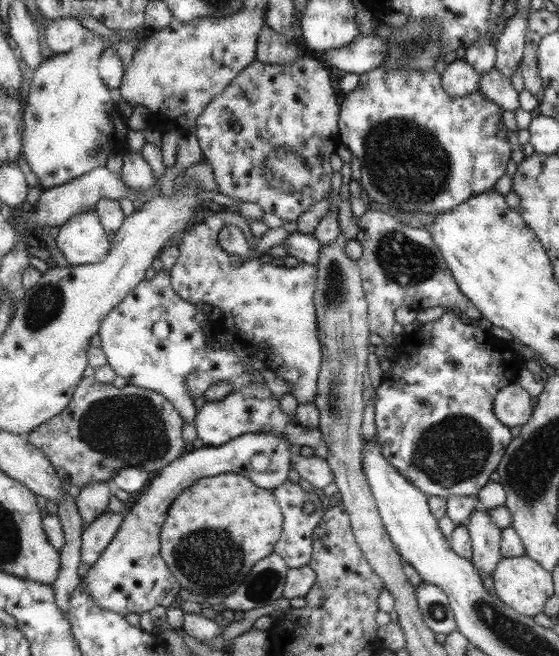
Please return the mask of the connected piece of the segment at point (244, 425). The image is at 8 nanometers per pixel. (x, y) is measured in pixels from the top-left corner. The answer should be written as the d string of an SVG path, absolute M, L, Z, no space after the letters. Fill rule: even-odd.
M248 384L242 390L230 392L221 400L205 402L196 410L194 428L196 438L199 438L205 447L221 446L228 440L248 433L275 433L283 437L291 446L298 449L307 446L315 451L314 456L325 458L328 448L325 448L324 439L317 428L304 428L296 419L291 421L285 413L281 412L278 405L279 399L275 399L269 390L262 384Z

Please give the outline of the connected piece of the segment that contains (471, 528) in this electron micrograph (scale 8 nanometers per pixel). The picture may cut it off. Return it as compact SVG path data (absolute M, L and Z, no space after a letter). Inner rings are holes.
M477 508L463 525L471 542L473 564L477 572L491 575L500 556L500 530L495 528L487 513Z

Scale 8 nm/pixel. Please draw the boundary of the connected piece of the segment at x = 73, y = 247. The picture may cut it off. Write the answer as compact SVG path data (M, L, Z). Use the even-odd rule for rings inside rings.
M93 210L72 216L59 226L53 241L67 265L96 264L109 250L109 240L100 219Z

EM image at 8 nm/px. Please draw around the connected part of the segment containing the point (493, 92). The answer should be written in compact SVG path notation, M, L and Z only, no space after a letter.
M495 68L480 76L478 92L483 93L492 104L499 105L503 111L513 112L515 109L520 109L515 86L511 84L508 78L501 76Z

